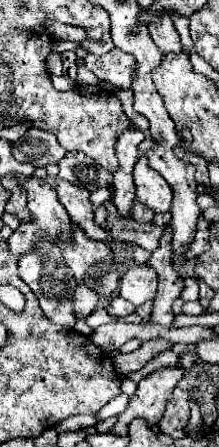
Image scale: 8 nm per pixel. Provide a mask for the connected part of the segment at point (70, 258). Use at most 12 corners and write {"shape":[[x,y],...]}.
{"shape":[[72,222],[68,242],[58,242],[76,282],[86,266],[106,262],[112,270],[112,252],[106,244],[86,236]]}

